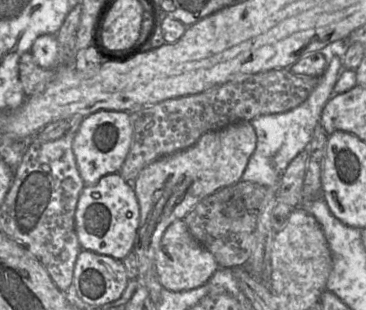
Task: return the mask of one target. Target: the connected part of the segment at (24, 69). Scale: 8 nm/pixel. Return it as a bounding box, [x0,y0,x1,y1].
[18,52,55,97]

